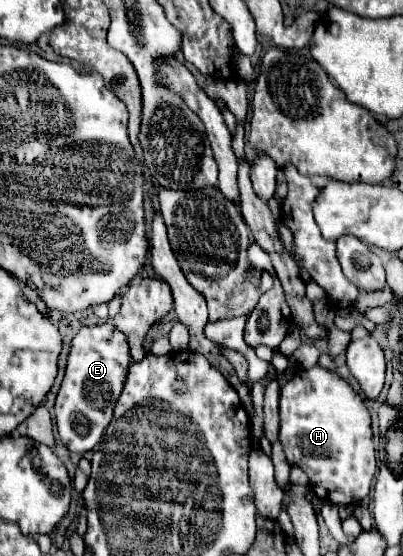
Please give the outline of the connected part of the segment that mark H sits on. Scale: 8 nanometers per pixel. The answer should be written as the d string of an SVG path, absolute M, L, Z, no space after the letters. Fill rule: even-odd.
M321 365L295 369L293 379L281 387L279 419L279 441L285 457L307 473L317 497L347 505L367 497L377 471L371 415L345 379Z

